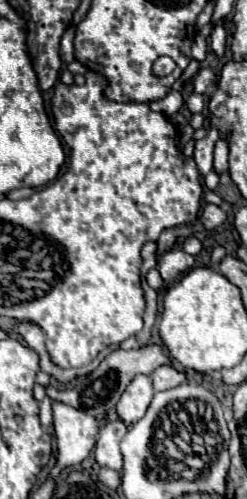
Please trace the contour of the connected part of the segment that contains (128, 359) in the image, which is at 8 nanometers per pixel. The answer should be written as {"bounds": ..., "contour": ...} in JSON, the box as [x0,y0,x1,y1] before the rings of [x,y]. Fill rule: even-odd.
{"bounds":[47,344,171,418],"contour":[[[147,344],[147,346],[139,348],[139,350],[115,350],[89,376],[79,380],[69,390],[59,392],[53,386],[47,386],[47,396],[51,400],[65,402],[65,404],[69,404],[69,406],[73,406],[73,408],[77,408],[77,410],[81,410],[85,414],[93,414],[95,418],[103,418],[109,410],[115,408],[121,394],[125,392],[125,388],[133,380],[133,376],[151,374],[155,368],[165,366],[165,364],[171,364],[171,358],[167,356],[163,346],[159,346],[159,344]]]}

